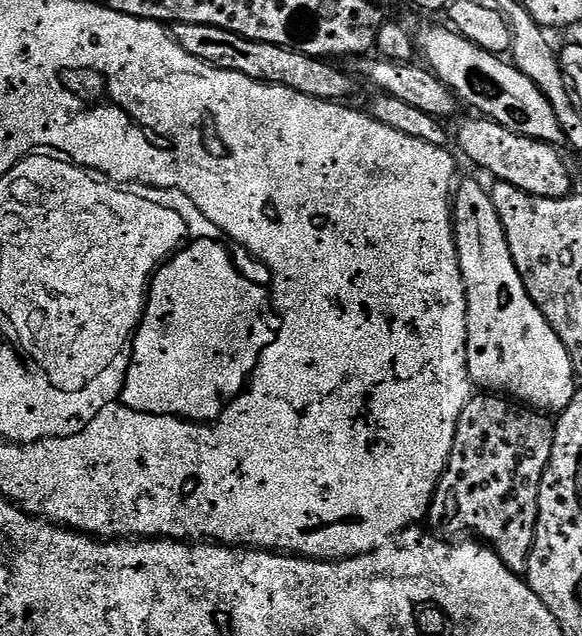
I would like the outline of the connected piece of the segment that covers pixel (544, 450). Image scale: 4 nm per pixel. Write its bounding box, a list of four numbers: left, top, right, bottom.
[427,393,555,576]

